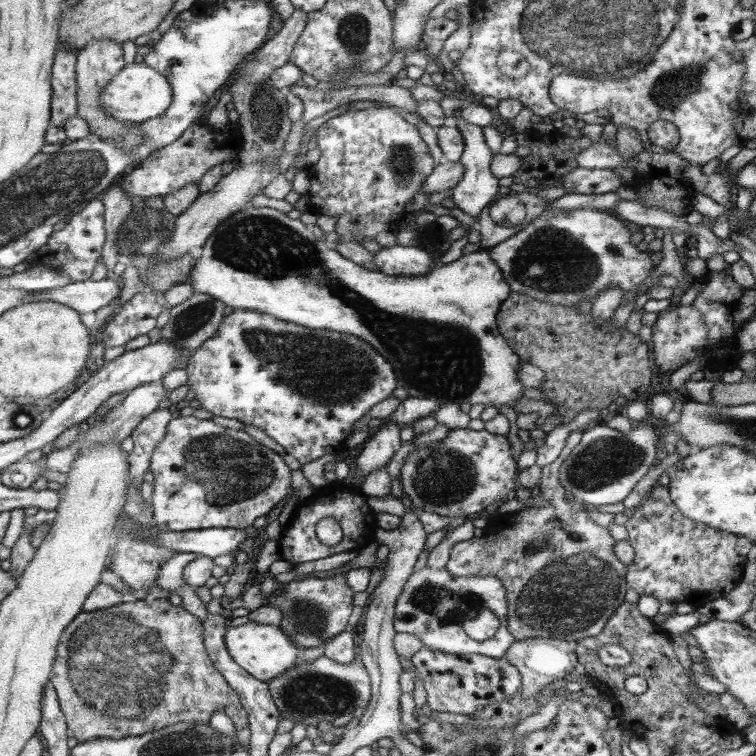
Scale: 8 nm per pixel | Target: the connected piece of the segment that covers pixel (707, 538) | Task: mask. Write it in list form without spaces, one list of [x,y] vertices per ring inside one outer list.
[[[657,484],[652,489],[652,494],[650,494],[650,498],[648,498],[648,500],[645,500],[640,506],[636,507],[636,510],[634,510],[634,514],[632,514],[630,518],[628,518],[625,528],[629,533],[627,541],[633,546],[635,550],[634,561],[627,564],[629,572],[626,573],[626,582],[629,588],[632,588],[632,590],[636,590],[640,597],[646,595],[654,596],[654,598],[658,598],[658,600],[660,600],[660,603],[664,602],[665,600],[674,603],[686,602],[686,604],[692,604],[695,609],[700,608],[702,605],[705,605],[706,602],[710,602],[711,600],[723,597],[724,595],[726,595],[726,593],[728,593],[728,591],[736,587],[736,585],[743,578],[745,563],[747,562],[746,556],[748,556],[748,552],[750,552],[750,548],[752,548],[753,545],[753,542],[748,538],[735,536],[734,534],[729,534],[725,531],[717,530],[716,527],[707,526],[702,522],[695,522],[685,514],[682,514],[682,512],[678,510],[677,505],[673,502],[669,487],[662,486],[660,484]]]

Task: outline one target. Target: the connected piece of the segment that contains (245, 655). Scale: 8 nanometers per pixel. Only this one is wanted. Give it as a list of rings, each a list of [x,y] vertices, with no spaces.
[[[249,621],[239,626],[230,626],[224,632],[224,643],[232,659],[248,674],[267,683],[296,666],[294,641],[280,626]]]

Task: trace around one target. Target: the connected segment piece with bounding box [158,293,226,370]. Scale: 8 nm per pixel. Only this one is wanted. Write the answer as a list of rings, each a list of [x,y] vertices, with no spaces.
[[[194,293],[186,301],[170,308],[170,319],[162,327],[158,342],[172,342],[172,344],[180,346],[182,357],[180,357],[180,363],[174,365],[174,370],[184,370],[190,354],[196,348],[200,348],[204,341],[214,336],[220,323],[222,323],[222,319],[224,319],[224,308],[226,308],[226,304],[222,300],[212,298],[212,295],[200,293]]]

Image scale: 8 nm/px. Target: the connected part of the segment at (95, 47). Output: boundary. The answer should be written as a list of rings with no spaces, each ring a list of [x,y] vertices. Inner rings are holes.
[[[104,38],[101,41],[90,42],[85,49],[79,50],[76,78],[77,99],[80,104],[78,105],[77,115],[84,117],[88,121],[90,134],[94,133],[102,137],[102,139],[114,141],[116,147],[122,149],[122,151],[130,151],[130,149],[136,149],[138,145],[146,142],[146,138],[142,134],[142,126],[134,124],[134,122],[120,122],[112,114],[106,114],[105,107],[102,106],[100,100],[102,93],[105,92],[106,85],[110,84],[110,81],[125,65],[122,44],[114,40]]]

